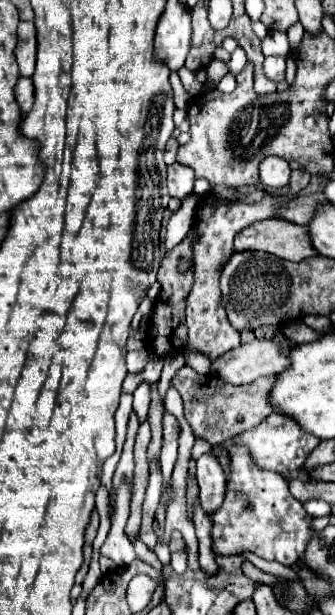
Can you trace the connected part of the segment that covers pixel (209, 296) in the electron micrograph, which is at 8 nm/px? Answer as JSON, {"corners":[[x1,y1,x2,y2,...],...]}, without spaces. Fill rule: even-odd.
{"corners":[[210,195,200,197,200,207,194,221,194,231,198,233,198,241,194,243,194,287,186,301,186,325,188,325,188,343,186,349,196,349,206,353,210,359,234,349,240,345,240,333,232,329,226,319,226,311,220,301,220,271,226,261,232,257,232,241,240,229,252,225,254,221,272,219,276,215,278,201,264,199,256,205,246,203,222,203,220,207,212,209,210,203,214,199]]}

